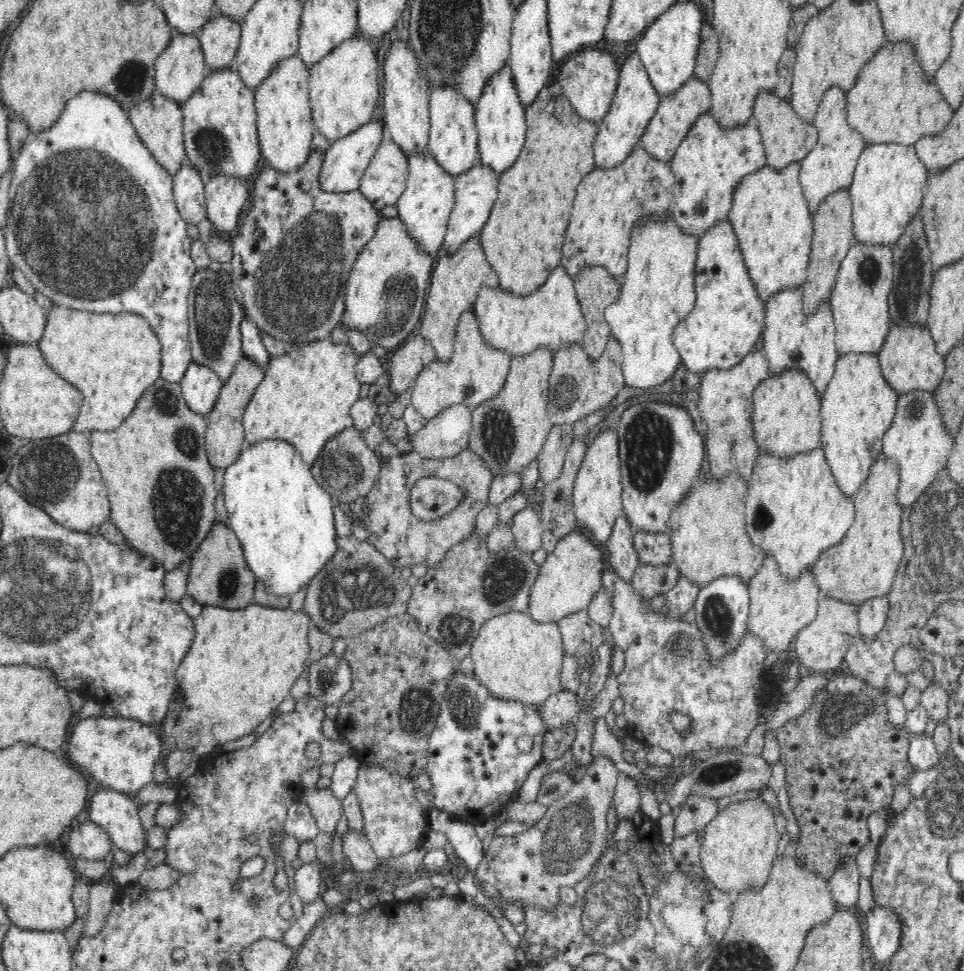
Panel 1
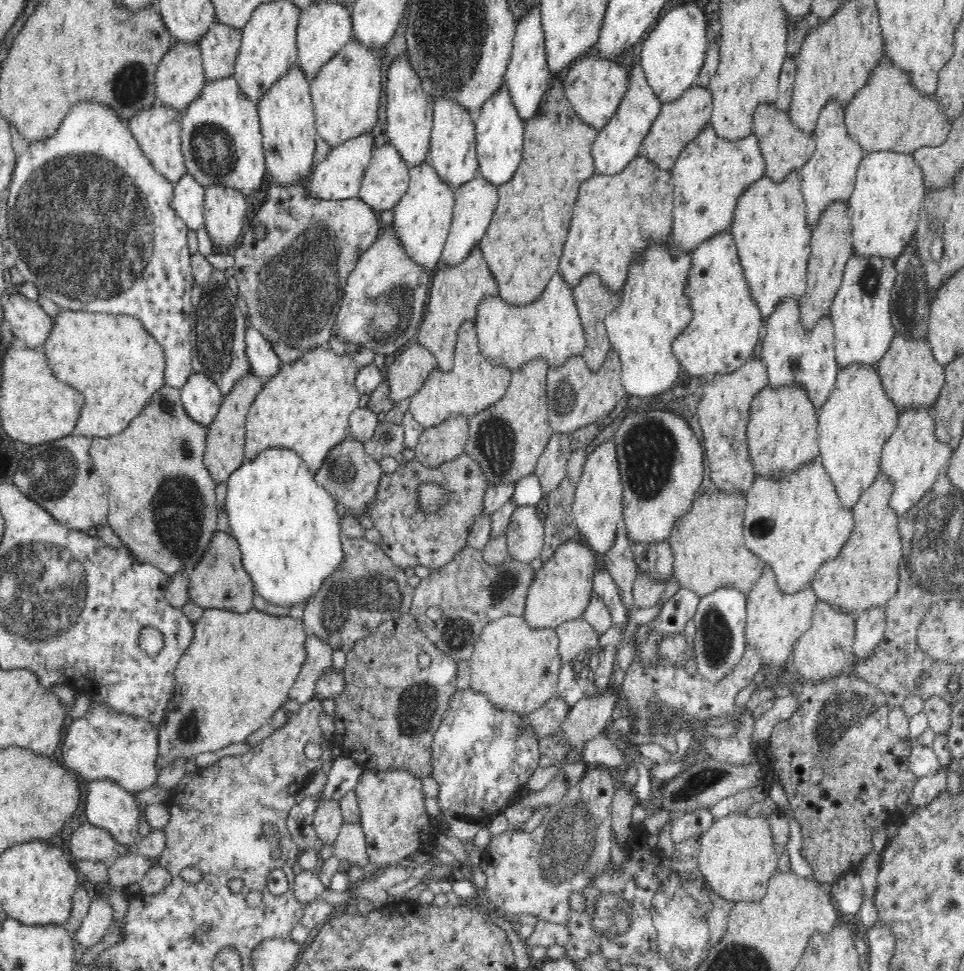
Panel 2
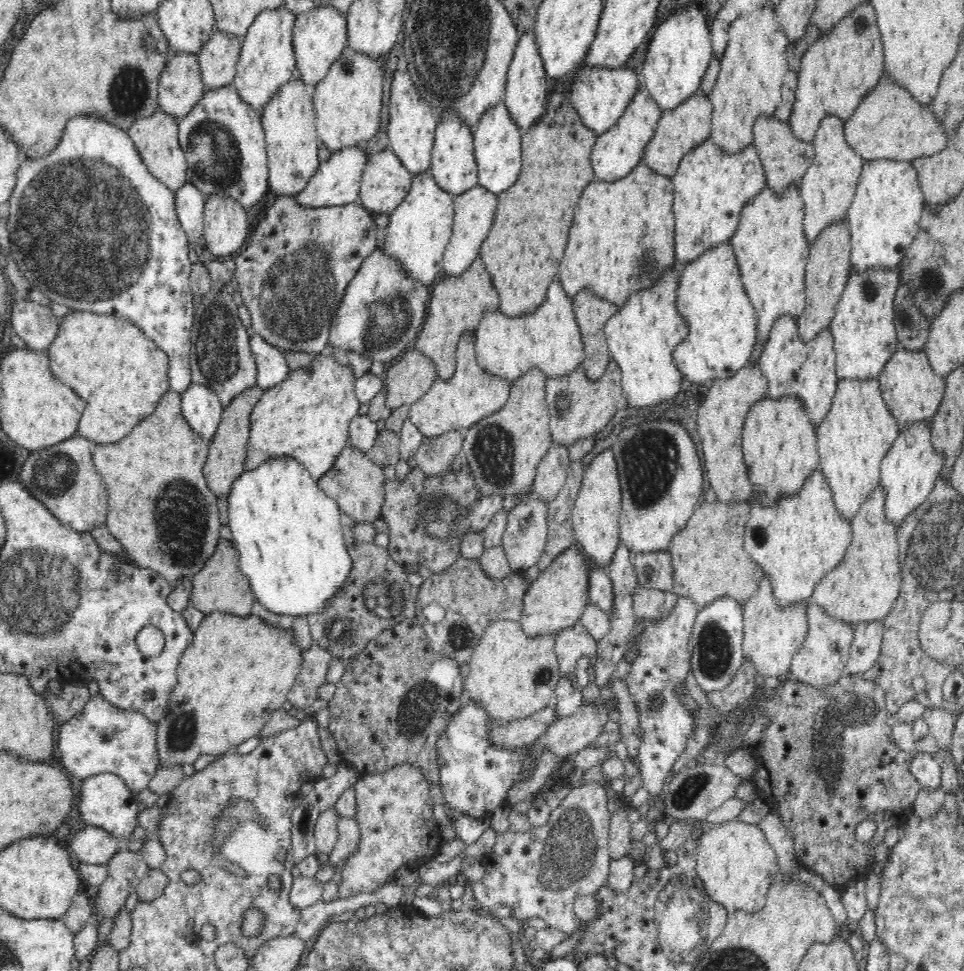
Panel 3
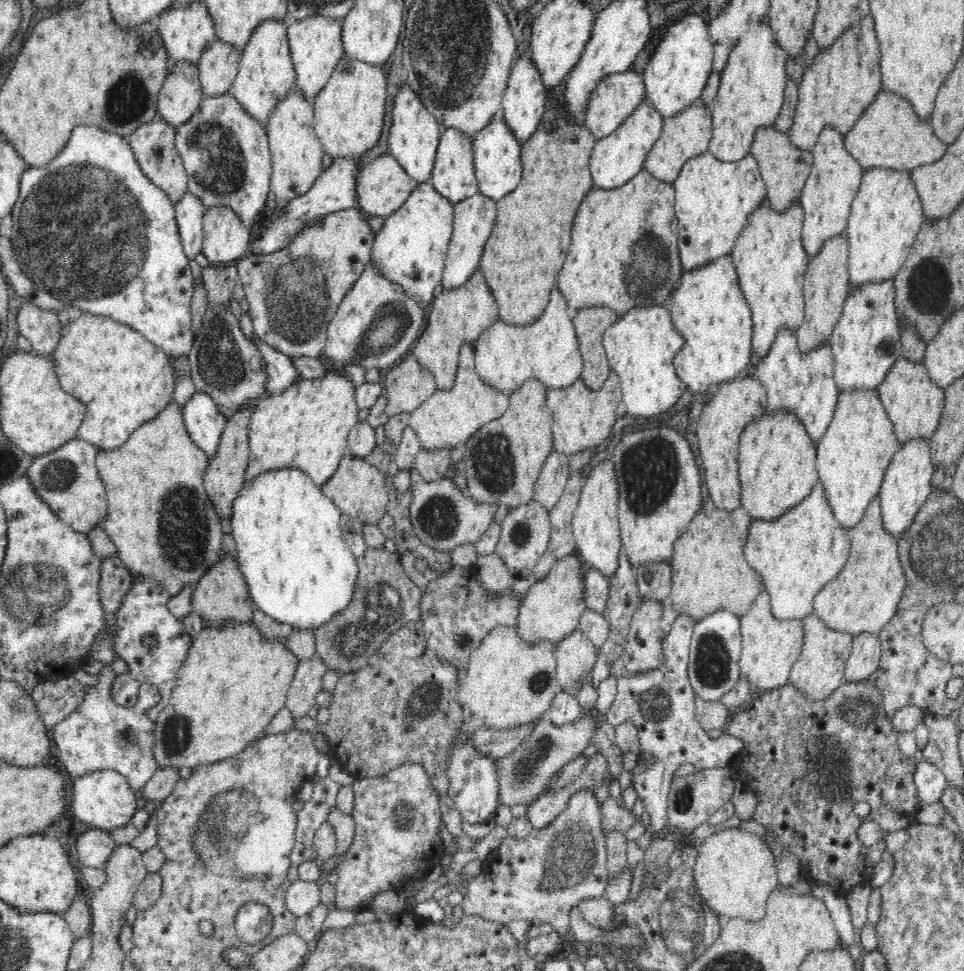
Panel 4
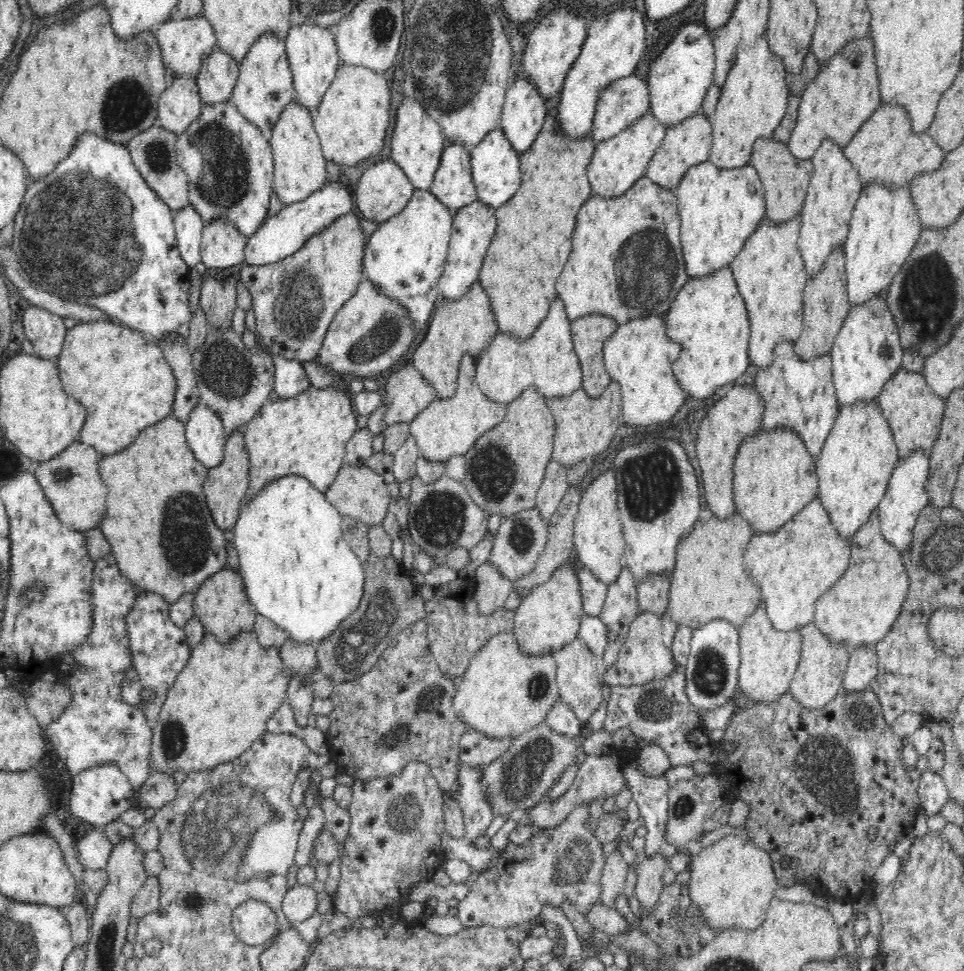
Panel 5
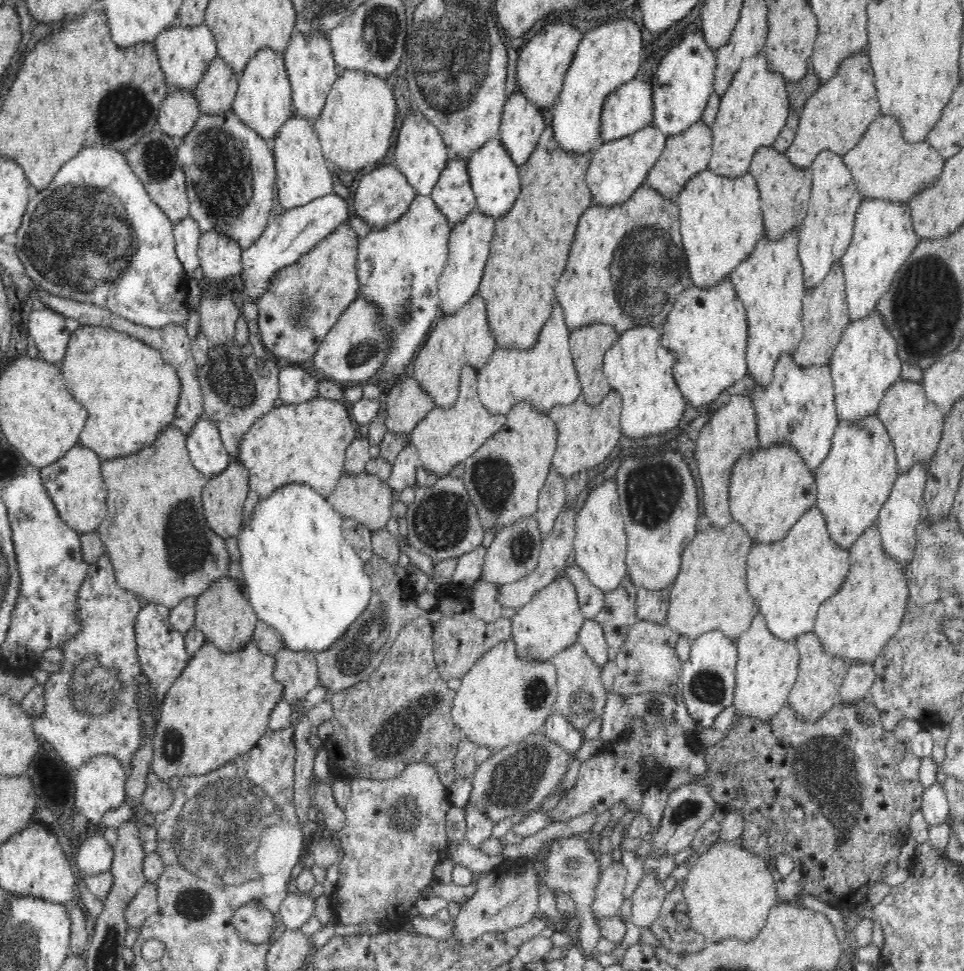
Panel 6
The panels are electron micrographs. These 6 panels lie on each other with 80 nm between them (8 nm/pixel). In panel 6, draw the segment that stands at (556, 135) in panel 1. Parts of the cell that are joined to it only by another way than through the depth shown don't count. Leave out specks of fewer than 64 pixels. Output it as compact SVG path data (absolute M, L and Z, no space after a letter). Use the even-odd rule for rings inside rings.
M550 124L540 134L540 140L536 144L534 152L527 162L519 167L522 182L522 192L508 216L500 218L496 222L496 232L490 248L490 258L484 268L479 292L486 302L486 314L488 324L494 332L496 346L502 349L520 349L528 351L532 349L539 340L539 334L544 322L550 318L552 306L556 304L554 296L554 284L564 272L566 258L570 252L570 244L574 240L576 222L584 214L588 206L592 206L593 198L589 191L585 174L591 161L592 152L586 154L572 154L560 148L553 135L553 128Z

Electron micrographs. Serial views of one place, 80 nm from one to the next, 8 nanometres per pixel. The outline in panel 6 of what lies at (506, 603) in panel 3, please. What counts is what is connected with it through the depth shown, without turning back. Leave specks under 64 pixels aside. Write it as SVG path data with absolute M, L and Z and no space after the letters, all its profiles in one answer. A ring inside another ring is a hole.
M453 583L444 586L437 597L435 612L442 613L442 620L432 624L433 656L439 675L448 681L451 678L462 678L474 666L474 662L486 654L494 644L511 638L511 619L499 617L494 622L486 623L470 611L468 588Z

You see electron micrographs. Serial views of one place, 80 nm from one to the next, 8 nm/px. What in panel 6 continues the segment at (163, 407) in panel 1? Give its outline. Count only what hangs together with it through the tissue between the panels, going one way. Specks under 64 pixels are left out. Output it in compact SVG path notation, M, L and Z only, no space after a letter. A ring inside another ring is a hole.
M168 424L162 432L158 432L158 438L156 438L150 446L144 446L142 450L138 450L136 454L130 454L128 458L120 458L120 460L114 460L114 458L112 458L112 460L106 460L106 462L101 461L101 468L101 473L102 476L104 476L103 479L106 483L108 492L107 513L104 520L100 523L98 531L106 548L105 552L113 564L117 585L122 590L133 592L140 601L161 604L162 606L171 609L174 608L174 606L178 606L185 597L200 596L206 588L210 588L212 582L224 578L224 576L229 576L228 565L230 559L228 551L226 551L224 538L218 536L208 524L206 524L206 518L204 518L204 508L202 508L200 494L203 492L207 479L199 470L196 470L196 467L191 463L189 450L187 449L186 444L186 437L179 428L176 428L173 424Z

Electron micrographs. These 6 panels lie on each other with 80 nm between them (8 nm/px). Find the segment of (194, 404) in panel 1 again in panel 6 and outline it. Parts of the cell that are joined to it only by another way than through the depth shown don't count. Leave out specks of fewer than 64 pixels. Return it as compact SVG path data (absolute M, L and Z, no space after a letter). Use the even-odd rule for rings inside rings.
M204 414L186 437L191 463L208 480L226 470L229 452L224 448L217 426Z

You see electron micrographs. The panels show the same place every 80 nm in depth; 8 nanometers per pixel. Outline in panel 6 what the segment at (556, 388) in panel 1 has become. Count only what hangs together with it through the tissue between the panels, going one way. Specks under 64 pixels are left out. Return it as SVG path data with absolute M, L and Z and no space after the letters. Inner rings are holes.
M611 389L596 406L590 406L582 394L566 406L554 406L548 413L557 430L557 446L551 464L553 471L570 479L573 474L602 464L620 440L622 405L620 393Z

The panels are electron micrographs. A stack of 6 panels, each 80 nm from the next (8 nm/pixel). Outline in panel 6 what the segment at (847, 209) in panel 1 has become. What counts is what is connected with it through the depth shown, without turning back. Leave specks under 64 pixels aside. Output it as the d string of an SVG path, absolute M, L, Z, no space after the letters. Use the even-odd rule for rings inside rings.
M840 260L834 262L832 271L814 289L805 289L803 298L803 340L793 353L794 362L802 368L829 364L838 346L841 334L848 326L849 312L846 303L845 279Z

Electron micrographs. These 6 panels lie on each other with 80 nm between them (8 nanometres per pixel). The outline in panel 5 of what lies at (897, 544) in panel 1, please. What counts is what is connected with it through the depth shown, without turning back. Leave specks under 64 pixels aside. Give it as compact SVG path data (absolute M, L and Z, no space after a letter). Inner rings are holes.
M878 508L872 512L868 522L856 530L849 539L851 559L846 574L832 586L828 592L816 602L816 626L832 642L839 642L851 651L858 646L872 646L877 644L888 634L895 620L898 618L909 588L909 576L902 562L902 555L890 544L881 533Z

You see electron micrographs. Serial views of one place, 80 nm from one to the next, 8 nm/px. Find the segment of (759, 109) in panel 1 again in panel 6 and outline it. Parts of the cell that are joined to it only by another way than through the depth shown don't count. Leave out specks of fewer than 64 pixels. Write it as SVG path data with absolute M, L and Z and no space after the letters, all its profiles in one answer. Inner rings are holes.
M762 146L752 156L749 173L756 181L762 202L763 230L770 241L781 240L804 223L811 194L810 168L794 166L785 153L771 146Z

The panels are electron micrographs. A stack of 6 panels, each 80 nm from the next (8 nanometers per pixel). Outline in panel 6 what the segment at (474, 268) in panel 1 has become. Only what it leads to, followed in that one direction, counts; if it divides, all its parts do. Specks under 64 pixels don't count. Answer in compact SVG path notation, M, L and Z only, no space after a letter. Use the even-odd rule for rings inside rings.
M474 294L456 314L448 314L448 316L438 316L434 320L428 341L422 346L414 359L412 366L413 377L416 379L418 386L424 392L427 392L432 398L435 406L438 408L452 408L459 394L460 374L464 366L471 366L477 371L488 362L488 358L494 353L494 336L492 330L488 328L488 320L486 320L486 307L481 294Z

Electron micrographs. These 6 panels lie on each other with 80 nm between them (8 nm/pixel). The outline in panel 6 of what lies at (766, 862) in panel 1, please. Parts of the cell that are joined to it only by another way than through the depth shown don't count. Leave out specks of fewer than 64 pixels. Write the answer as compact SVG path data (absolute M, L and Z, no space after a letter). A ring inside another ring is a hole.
M740 842L716 843L692 864L685 878L683 895L691 927L709 942L720 942L726 938L737 938L748 942L758 936L766 924L771 908L780 900L772 873L763 858L746 852Z

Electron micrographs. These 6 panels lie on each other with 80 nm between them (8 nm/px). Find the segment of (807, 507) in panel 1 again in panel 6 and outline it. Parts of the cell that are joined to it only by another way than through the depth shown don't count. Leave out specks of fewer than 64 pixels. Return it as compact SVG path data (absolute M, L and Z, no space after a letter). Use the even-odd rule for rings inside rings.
M812 506L794 526L784 540L770 544L754 544L748 556L748 592L752 594L760 614L766 618L768 630L780 640L790 642L814 630L814 620L820 604L834 596L848 574L849 551L844 552L832 544L824 515Z

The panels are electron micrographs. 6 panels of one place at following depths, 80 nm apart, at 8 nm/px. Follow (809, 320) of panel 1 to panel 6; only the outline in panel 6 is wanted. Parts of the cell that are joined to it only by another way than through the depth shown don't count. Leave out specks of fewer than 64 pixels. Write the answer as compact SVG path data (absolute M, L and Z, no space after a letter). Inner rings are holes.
M780 355L774 364L774 378L768 386L757 386L751 394L751 402L755 410L757 422L757 437L761 448L770 448L774 444L787 444L796 449L804 464L809 468L811 474L815 474L816 468L822 464L822 460L830 452L832 434L839 424L835 405L835 388L828 364L802 368L794 362L793 355Z

